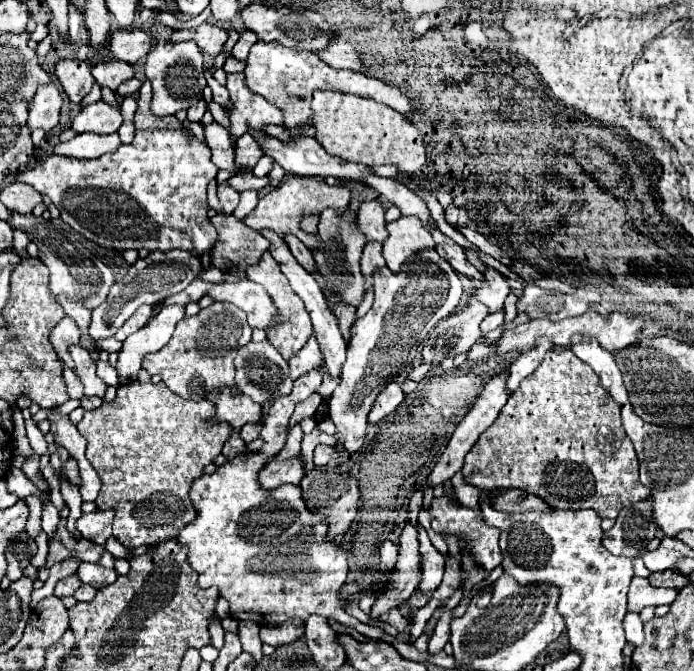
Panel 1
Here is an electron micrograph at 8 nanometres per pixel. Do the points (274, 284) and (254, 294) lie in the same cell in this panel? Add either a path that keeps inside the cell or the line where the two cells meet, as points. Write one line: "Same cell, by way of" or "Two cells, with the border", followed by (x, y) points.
Two cells, with the border (246, 277), (254, 281), (254, 283), (262, 285), (276, 306), (277, 314), (275, 314), (273, 322), (267, 326), (266, 330)

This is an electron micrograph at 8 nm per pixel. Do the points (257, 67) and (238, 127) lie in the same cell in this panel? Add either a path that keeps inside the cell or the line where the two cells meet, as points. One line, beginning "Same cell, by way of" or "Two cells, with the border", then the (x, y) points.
Two cells, with the border (243, 72), (246, 87), (252, 93), (262, 95), (266, 101), (282, 110), (283, 123), (281, 125)

